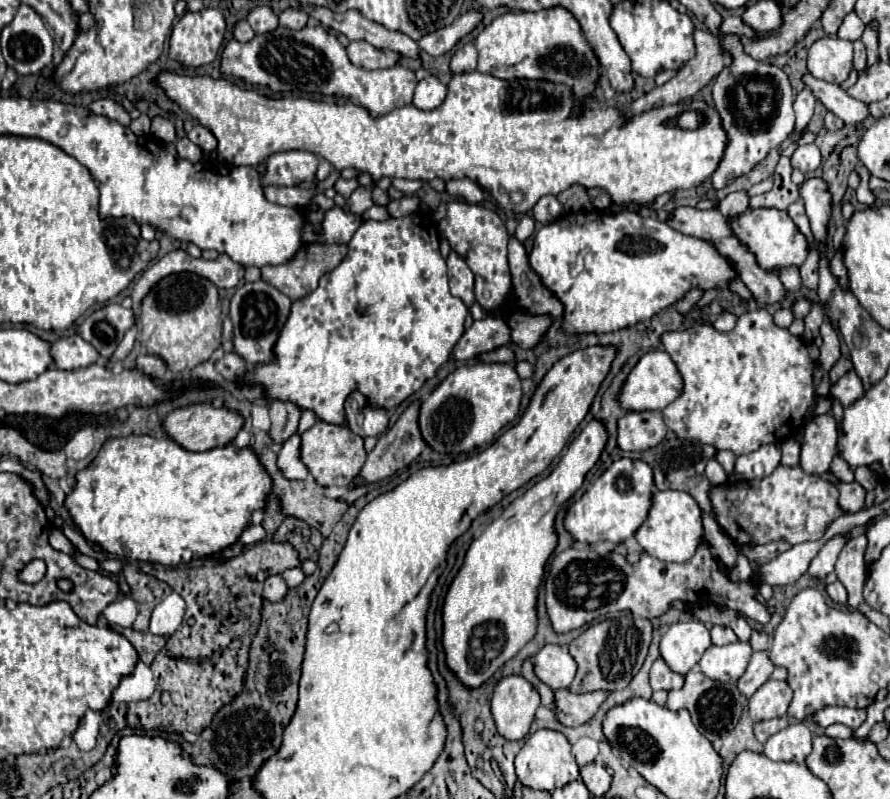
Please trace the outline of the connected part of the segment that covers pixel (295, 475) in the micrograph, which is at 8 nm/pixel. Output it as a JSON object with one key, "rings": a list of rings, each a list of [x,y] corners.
{"rings":[[[293,434],[281,446],[281,452],[279,452],[279,458],[277,458],[277,466],[287,480],[305,480],[307,474],[309,474],[307,466],[299,458],[299,442],[301,442],[299,434]]]}

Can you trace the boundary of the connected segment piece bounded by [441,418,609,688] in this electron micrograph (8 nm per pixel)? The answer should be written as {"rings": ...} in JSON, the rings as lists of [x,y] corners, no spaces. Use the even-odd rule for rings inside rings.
{"rings":[[[593,418],[577,438],[569,444],[567,452],[555,466],[555,470],[531,486],[523,496],[515,498],[499,518],[495,518],[479,538],[475,538],[465,554],[463,566],[453,578],[441,618],[443,618],[443,636],[441,644],[445,650],[445,662],[451,672],[467,688],[479,688],[485,684],[495,670],[499,670],[509,658],[513,658],[533,636],[537,630],[537,588],[543,578],[543,570],[547,558],[557,546],[557,536],[553,530],[553,522],[561,504],[565,504],[583,484],[585,474],[599,460],[605,444],[607,444],[607,428],[603,420]],[[499,622],[501,624],[501,650],[495,660],[489,662],[481,672],[471,672],[467,664],[469,642],[473,636],[473,628]]]}

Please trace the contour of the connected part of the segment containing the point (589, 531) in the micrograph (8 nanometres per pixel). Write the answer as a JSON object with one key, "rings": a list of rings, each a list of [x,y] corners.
{"rings":[[[621,458],[615,460],[593,484],[591,488],[575,500],[563,518],[565,530],[577,540],[585,544],[597,542],[613,542],[621,544],[631,538],[635,530],[645,522],[653,496],[653,470],[649,464],[641,460]]]}

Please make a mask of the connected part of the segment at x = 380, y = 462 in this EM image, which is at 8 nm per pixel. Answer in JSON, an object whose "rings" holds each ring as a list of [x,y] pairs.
{"rings":[[[413,402],[401,416],[399,420],[385,432],[379,436],[377,446],[367,454],[367,462],[361,468],[359,476],[355,478],[355,484],[373,484],[373,482],[381,482],[383,478],[393,476],[397,470],[405,470],[411,462],[417,460],[417,456],[421,454],[421,450],[425,448],[425,442],[419,434],[419,426],[417,426],[417,410],[419,410],[419,402]]]}

